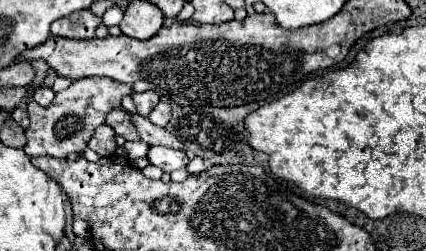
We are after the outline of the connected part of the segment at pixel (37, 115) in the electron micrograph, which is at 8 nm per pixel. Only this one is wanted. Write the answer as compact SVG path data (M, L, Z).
M80 78L74 80L66 90L58 92L48 108L38 106L34 100L28 100L30 126L26 130L28 144L24 152L30 158L52 156L52 158L74 158L80 156L88 140L94 136L94 130L104 124L106 114L122 106L124 96L132 96L134 90L122 82L110 78Z

